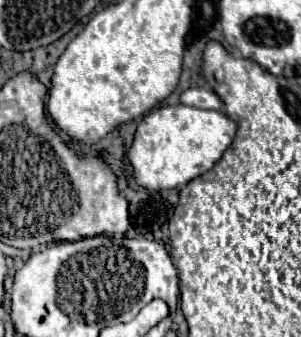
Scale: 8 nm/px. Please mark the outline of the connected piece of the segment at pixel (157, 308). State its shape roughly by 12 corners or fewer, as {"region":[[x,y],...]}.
{"region":[[162,299],[140,311],[136,319],[164,319],[170,315]]}

